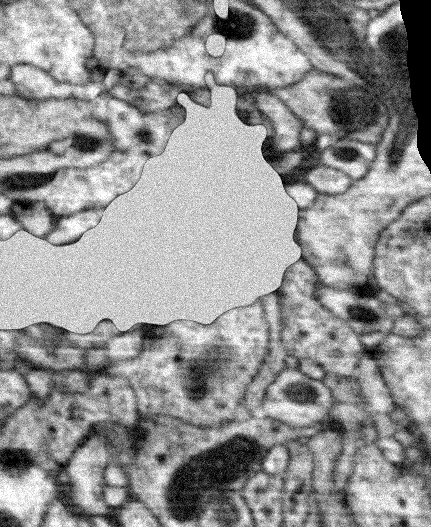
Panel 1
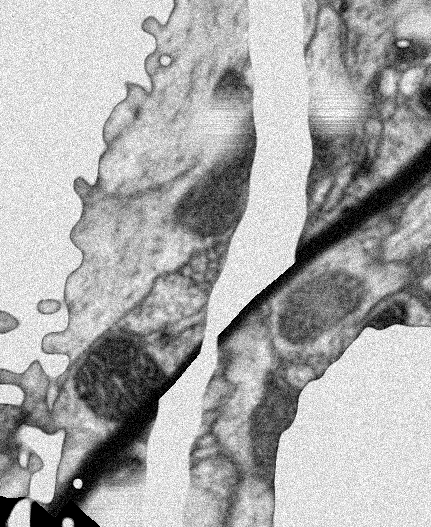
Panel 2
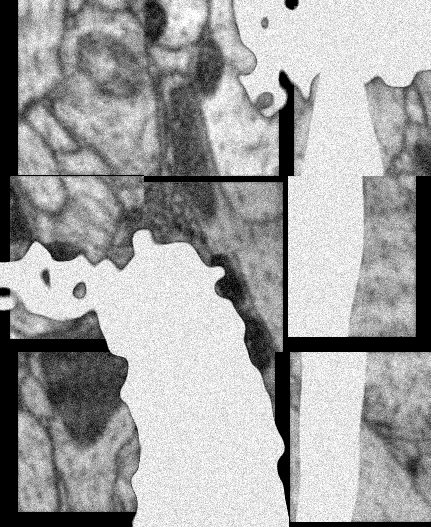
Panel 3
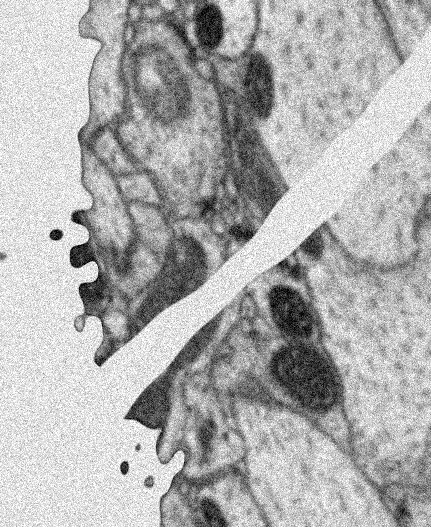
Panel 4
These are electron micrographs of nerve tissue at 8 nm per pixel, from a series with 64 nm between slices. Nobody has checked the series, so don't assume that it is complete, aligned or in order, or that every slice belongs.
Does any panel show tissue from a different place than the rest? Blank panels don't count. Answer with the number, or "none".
1

